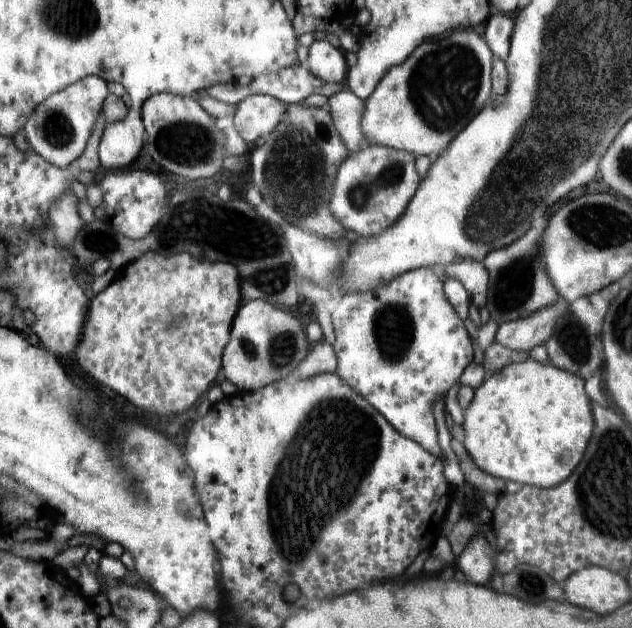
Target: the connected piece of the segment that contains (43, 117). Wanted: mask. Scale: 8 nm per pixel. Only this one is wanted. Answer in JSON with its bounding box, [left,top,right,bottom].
[23,75,108,167]

